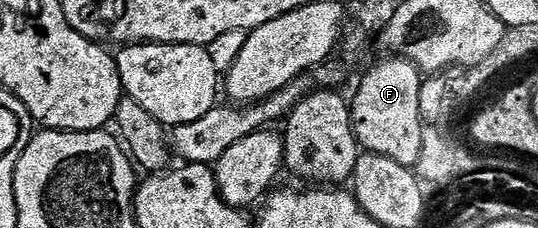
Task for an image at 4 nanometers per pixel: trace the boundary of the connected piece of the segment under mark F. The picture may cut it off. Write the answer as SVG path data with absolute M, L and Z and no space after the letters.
M383 61L380 65L375 65L363 77L363 82L359 85L359 90L355 93L355 98L350 98L351 118L355 134L359 140L360 146L368 153L385 155L397 163L408 167L415 167L418 159L421 157L422 149L422 131L425 126L423 116L421 115L421 99L419 92L423 86L425 77L416 65L410 63L398 63L399 65L390 65Z

